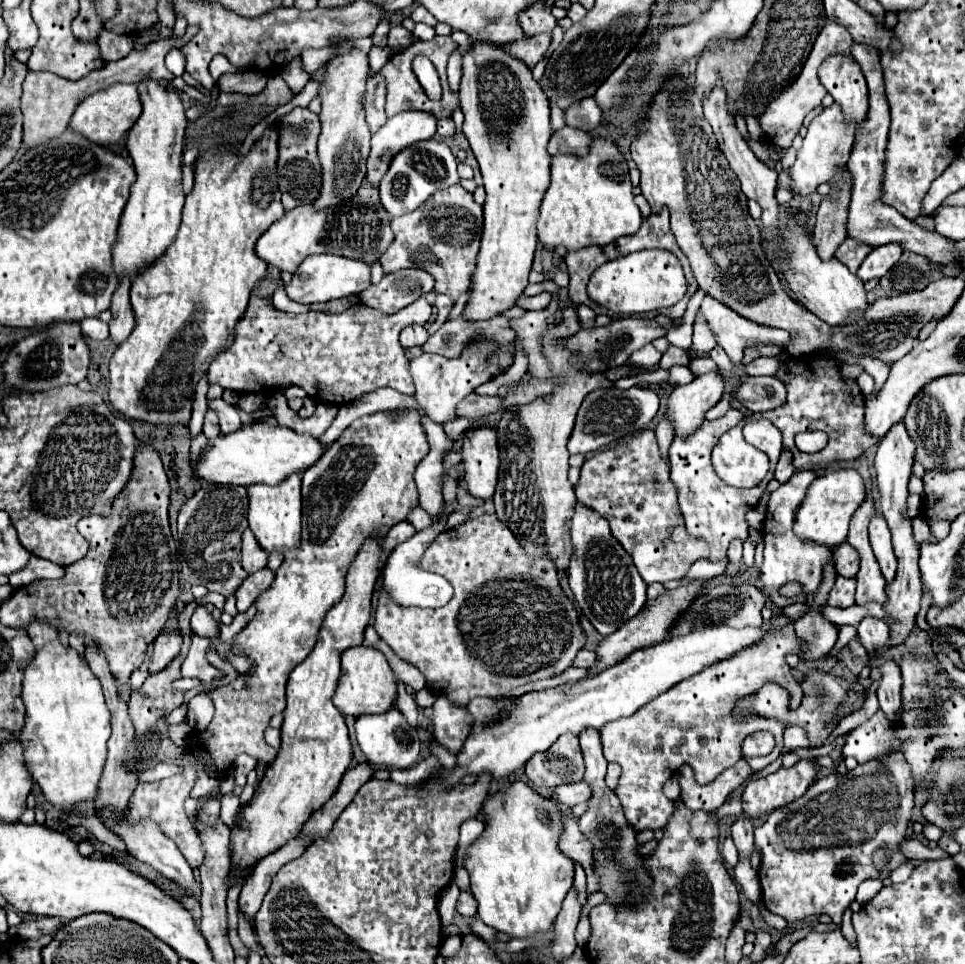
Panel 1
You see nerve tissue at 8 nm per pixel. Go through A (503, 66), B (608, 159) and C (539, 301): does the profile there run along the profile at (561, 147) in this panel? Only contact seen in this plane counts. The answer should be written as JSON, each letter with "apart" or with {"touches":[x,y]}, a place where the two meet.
{"A":{"touches":[547,144]},"B":{"touches":[577,155]},"C":"apart"}

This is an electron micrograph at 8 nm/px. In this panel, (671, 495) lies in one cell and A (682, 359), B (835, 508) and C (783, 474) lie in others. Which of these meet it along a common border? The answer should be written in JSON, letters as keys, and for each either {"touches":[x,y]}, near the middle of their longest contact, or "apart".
{"A":"apart","B":"apart","C":"apart"}

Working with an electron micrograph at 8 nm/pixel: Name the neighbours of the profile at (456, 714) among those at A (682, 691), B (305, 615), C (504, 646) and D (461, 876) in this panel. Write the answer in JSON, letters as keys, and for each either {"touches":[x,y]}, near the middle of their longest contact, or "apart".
{"A":"apart","B":"apart","C":{"touches":[450,701]},"D":"apart"}

